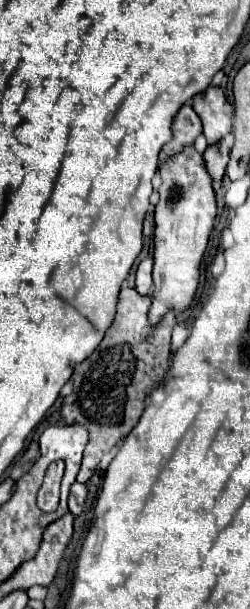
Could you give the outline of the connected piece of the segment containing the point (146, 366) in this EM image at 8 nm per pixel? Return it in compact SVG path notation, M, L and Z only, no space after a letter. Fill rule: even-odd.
M122 287L116 305L116 317L102 343L74 369L74 389L62 401L60 423L82 423L90 431L90 441L84 449L82 467L78 473L80 483L86 483L96 473L102 455L108 453L122 439L122 435L126 437L132 431L146 407L144 401L148 393L160 383L168 369L172 325L166 317L158 327L150 327L146 319L148 307L150 297L140 297L134 289ZM134 345L142 347L132 349Z

